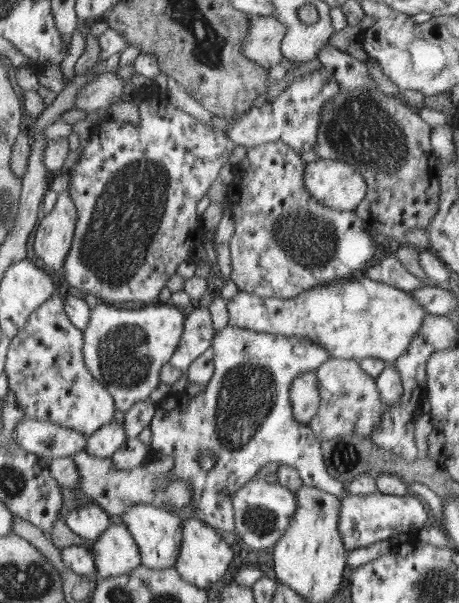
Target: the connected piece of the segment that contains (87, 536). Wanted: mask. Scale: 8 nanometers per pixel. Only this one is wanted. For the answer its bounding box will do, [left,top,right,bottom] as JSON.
[62,505,110,547]

